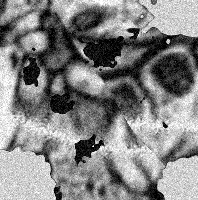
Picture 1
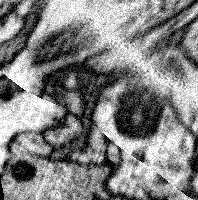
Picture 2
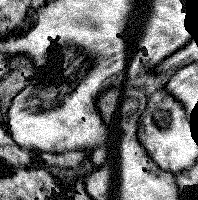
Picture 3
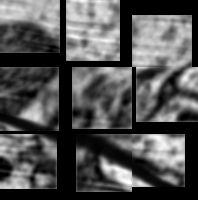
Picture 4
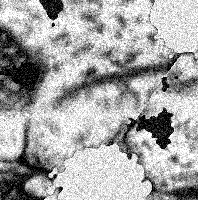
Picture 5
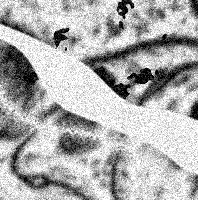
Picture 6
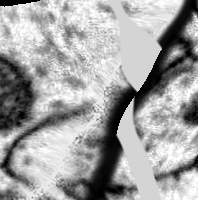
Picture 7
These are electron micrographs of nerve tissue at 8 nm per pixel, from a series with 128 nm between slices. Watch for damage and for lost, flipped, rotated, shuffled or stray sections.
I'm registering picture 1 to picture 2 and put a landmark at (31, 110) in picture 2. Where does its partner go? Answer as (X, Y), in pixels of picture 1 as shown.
(17, 97)

